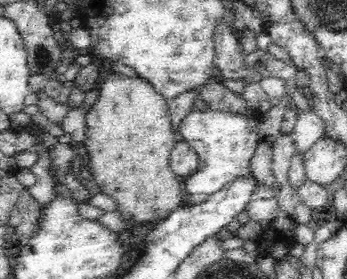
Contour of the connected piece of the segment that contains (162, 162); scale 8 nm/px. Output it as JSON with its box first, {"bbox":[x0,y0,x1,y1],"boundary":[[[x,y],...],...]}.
{"bbox":[83,71,182,228],"boundary":[[[110,71],[99,87],[97,102],[87,112],[87,132],[83,146],[87,147],[89,156],[89,174],[99,186],[101,194],[109,194],[109,198],[115,200],[117,215],[129,223],[129,228],[159,225],[182,202],[182,178],[170,167],[170,154],[176,141],[168,109],[165,98],[147,80]]]}

